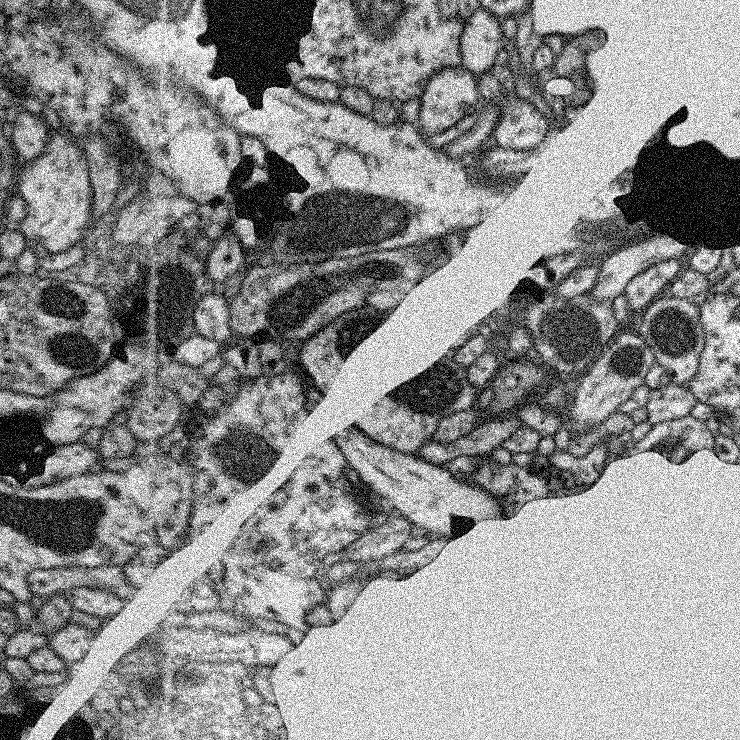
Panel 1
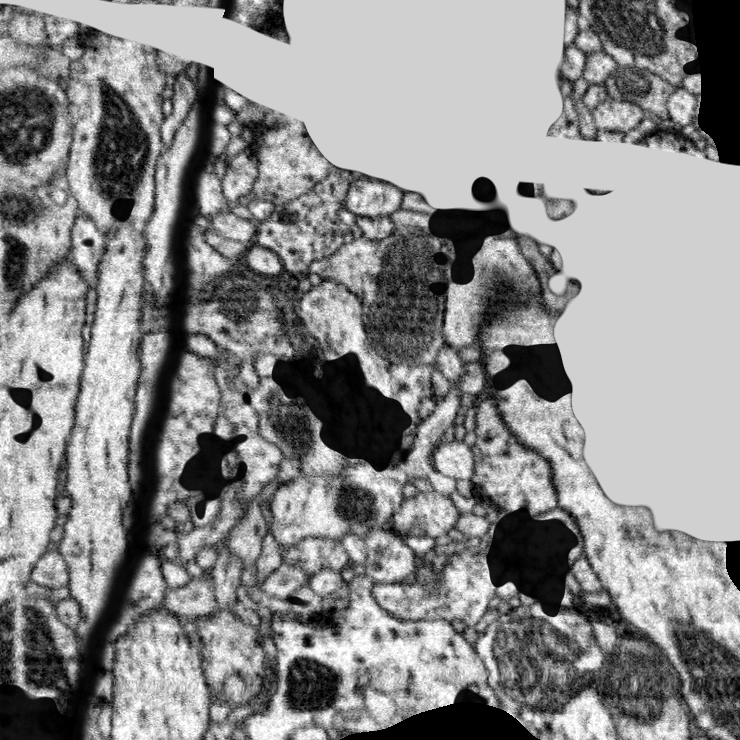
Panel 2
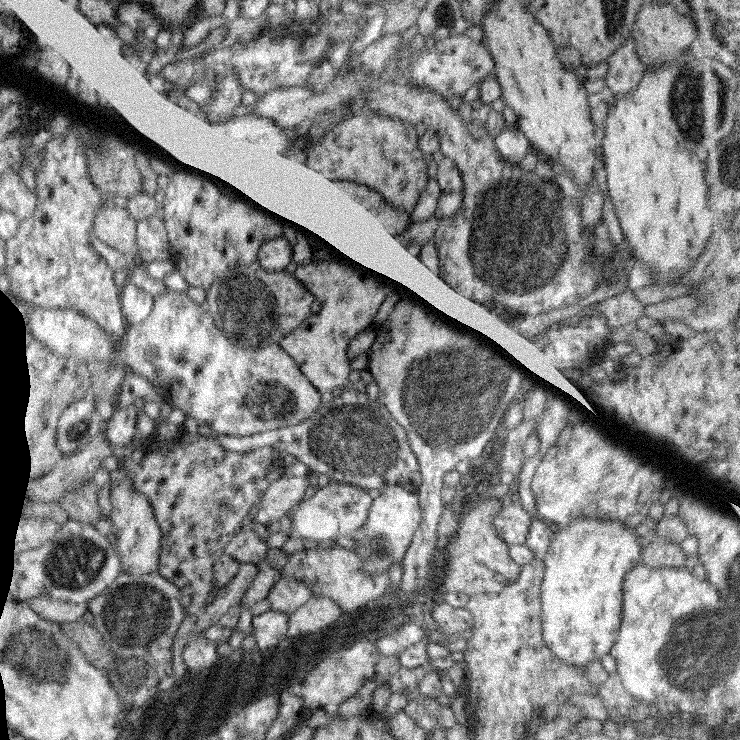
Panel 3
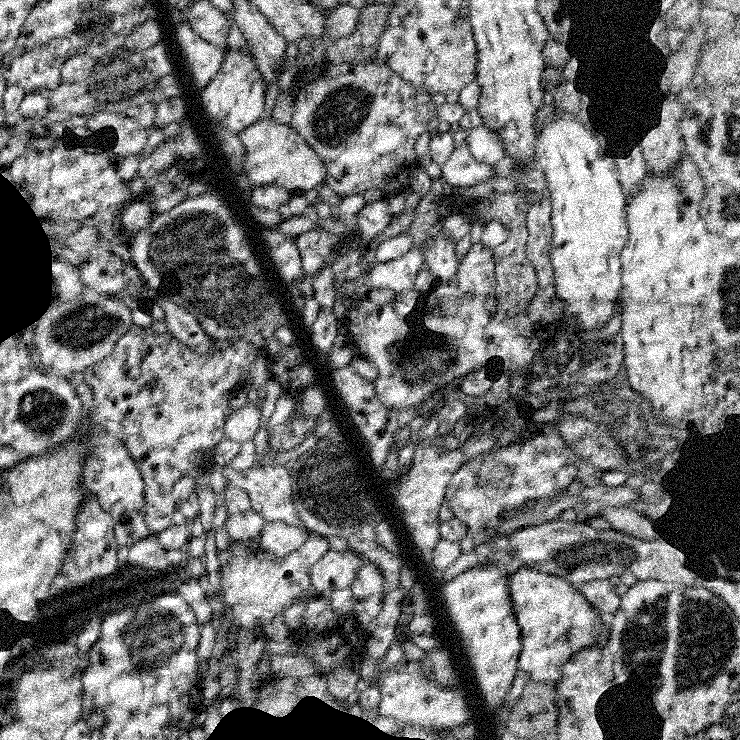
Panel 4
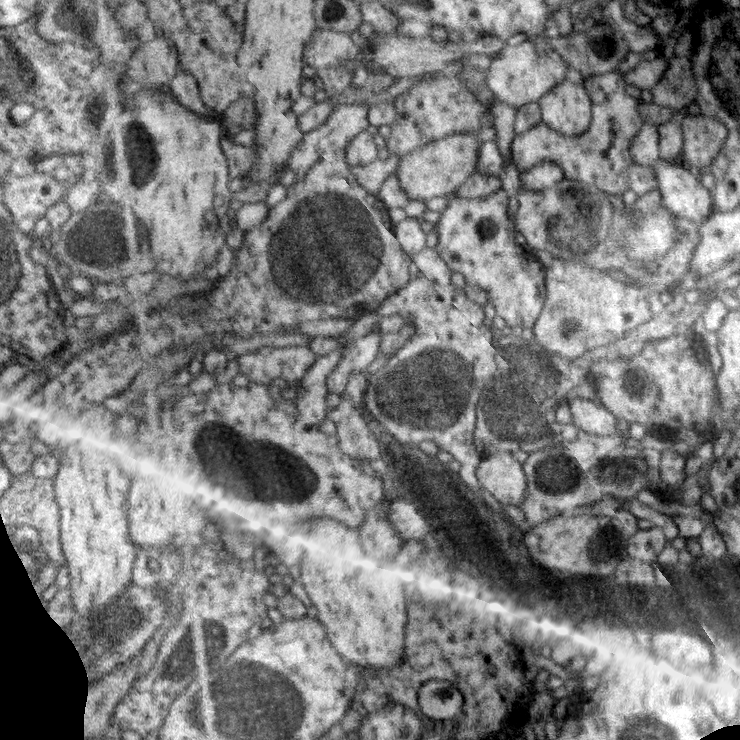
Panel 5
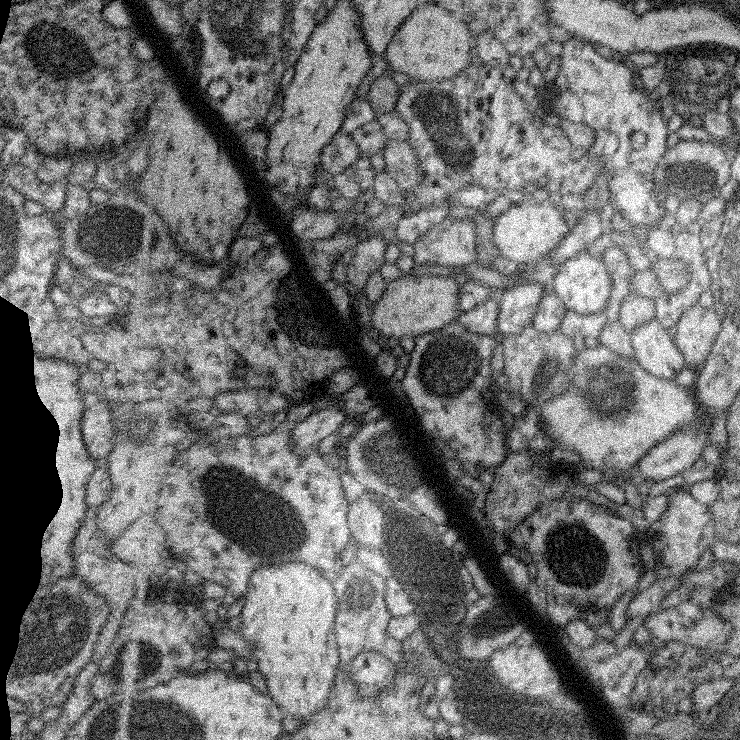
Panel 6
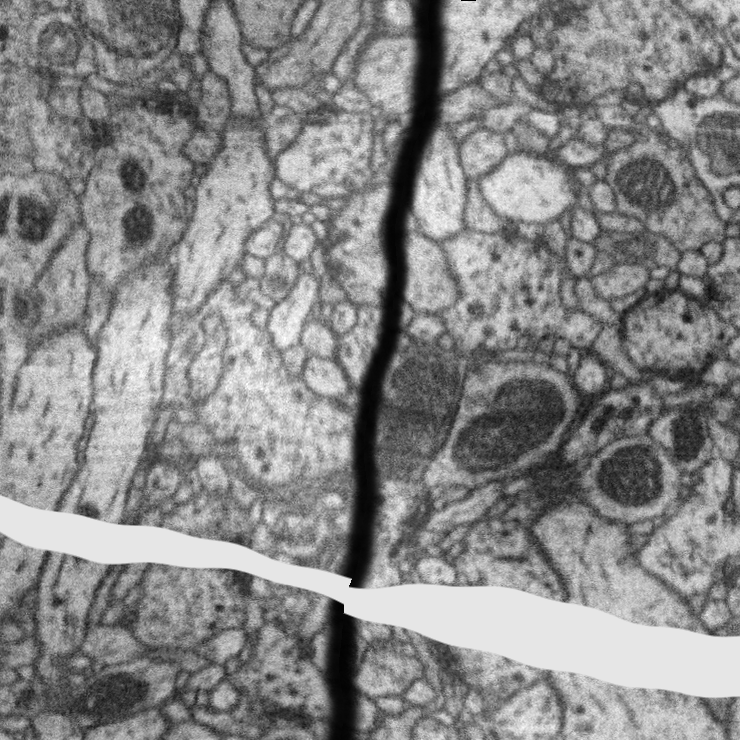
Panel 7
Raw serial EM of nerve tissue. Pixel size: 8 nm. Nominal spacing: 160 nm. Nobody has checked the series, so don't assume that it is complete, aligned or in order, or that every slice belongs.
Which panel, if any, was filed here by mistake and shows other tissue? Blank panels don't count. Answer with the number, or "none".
1

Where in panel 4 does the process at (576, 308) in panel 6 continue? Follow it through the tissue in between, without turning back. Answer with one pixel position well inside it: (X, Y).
(233, 99)

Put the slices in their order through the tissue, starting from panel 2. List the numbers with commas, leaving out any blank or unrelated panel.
2, 7, 4, 3, 5, 6

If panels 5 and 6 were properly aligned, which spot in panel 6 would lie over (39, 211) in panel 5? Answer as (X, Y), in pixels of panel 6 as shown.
(60, 199)

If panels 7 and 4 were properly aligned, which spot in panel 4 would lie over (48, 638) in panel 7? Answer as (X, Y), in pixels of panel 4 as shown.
(616, 494)

